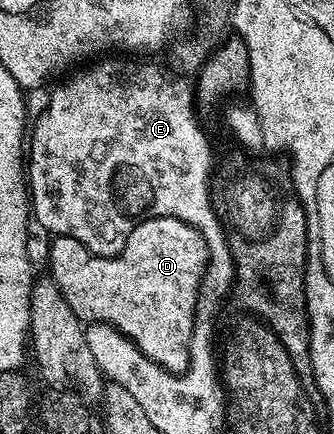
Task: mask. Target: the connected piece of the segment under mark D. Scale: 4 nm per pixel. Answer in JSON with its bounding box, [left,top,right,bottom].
[49,217,209,373]

